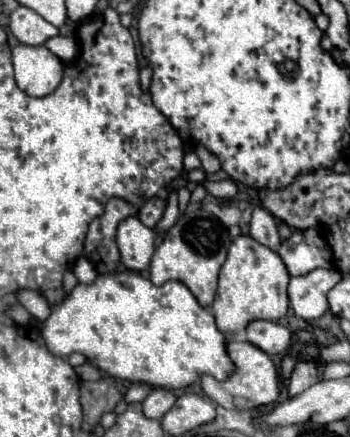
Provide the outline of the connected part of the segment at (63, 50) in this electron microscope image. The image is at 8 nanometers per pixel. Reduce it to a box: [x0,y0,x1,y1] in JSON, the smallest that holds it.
[45,35,79,63]

